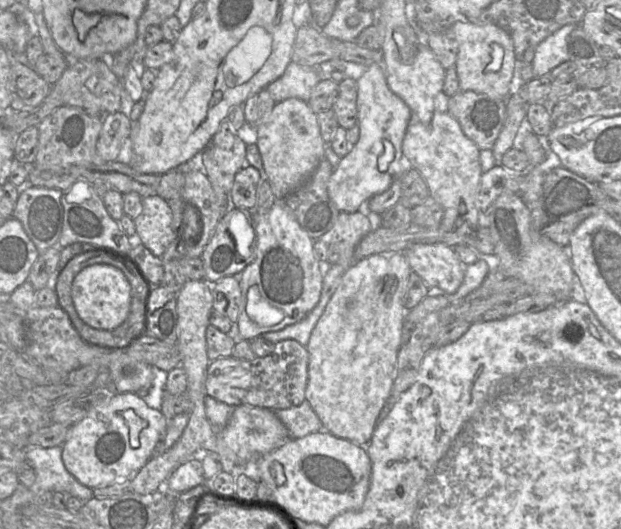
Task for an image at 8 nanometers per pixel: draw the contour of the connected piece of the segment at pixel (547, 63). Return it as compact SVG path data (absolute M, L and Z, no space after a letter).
M565 25L544 39L535 49L532 61L534 77L549 74L560 64L569 61L568 37L576 25Z

